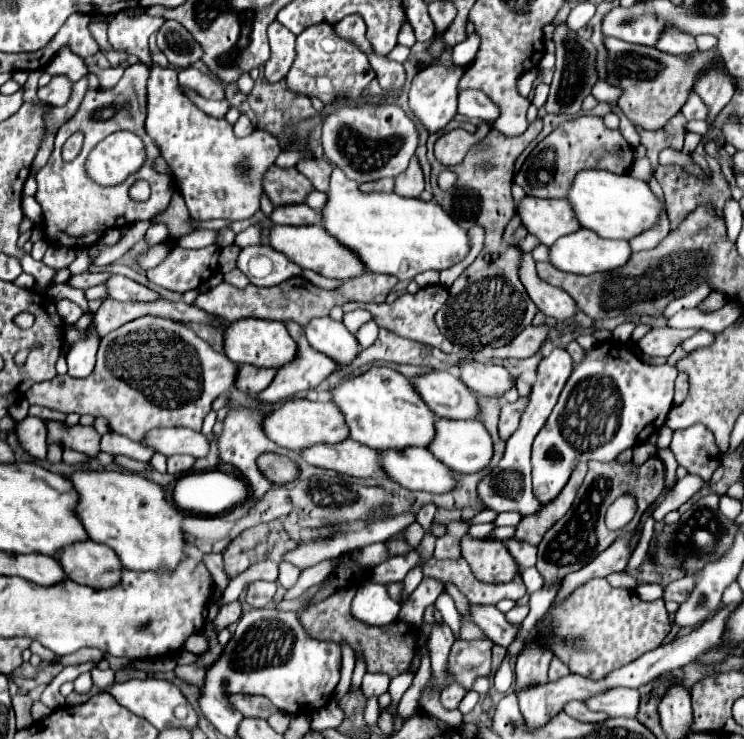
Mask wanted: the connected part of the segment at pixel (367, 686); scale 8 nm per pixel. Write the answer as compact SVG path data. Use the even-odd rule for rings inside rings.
M366 673L366 675L364 675L364 681L362 681L362 691L364 691L366 699L370 699L370 697L380 697L382 693L388 691L388 685L390 685L390 677Z

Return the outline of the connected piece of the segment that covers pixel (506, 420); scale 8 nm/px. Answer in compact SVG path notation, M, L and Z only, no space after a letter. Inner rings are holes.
M520 397L516 403L506 403L506 405L502 405L502 415L500 415L498 431L500 431L500 437L502 437L504 441L508 441L508 439L512 437L512 433L518 429L520 417L522 417L526 405L528 405L528 399L526 399L526 397Z

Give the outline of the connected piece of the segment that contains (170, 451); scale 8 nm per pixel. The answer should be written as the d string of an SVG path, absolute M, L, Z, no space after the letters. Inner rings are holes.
M172 427L172 429L152 429L146 437L144 445L154 447L158 453L170 457L176 453L188 453L192 457L208 457L210 441L188 427Z

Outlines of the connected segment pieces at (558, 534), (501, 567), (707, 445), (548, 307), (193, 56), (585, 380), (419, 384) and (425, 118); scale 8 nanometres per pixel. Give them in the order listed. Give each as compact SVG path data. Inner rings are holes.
M650 457L642 465L636 465L634 461L620 463L618 459L608 463L588 461L586 479L580 485L570 511L546 531L544 539L538 545L536 569L544 577L544 585L546 587L558 585L564 575L582 569L616 541L616 533L612 533L604 525L604 513L616 497L634 491L638 507L646 509L652 501L656 501L662 489L664 489L664 463L660 461L660 457Z
M462 537L462 553L472 573L484 583L510 583L520 573L518 563L502 541Z
M704 425L674 431L670 447L678 465L682 465L690 475L698 475L704 483L712 479L712 473L722 463L716 439Z
M524 253L524 257L522 257L520 279L522 279L530 299L536 303L536 307L544 315L554 317L556 321L564 323L580 311L576 301L564 289L556 289L554 285L548 285L544 279L538 277L538 273L534 269L534 259L530 253Z
M166 21L158 31L158 47L168 57L168 61L176 67L190 67L200 59L200 45L192 39L192 35L178 23Z
M616 339L602 341L596 349L586 351L586 357L582 363L574 365L572 377L568 379L568 385L562 389L560 399L548 417L544 429L534 439L532 447L532 491L534 497L546 505L558 493L564 489L564 485L570 479L570 473L574 471L576 463L584 457L590 457L588 451L590 447L602 447L602 445L616 445L616 457L634 447L638 441L644 443L650 435L654 435L666 421L666 415L672 407L672 397L674 397L674 379L678 371L672 365L646 365L642 363L634 351L618 343Z
M430 371L412 379L426 405L444 419L478 419L478 395L448 371Z
M450 49L444 57L438 57L438 65L426 65L416 73L410 85L410 109L416 119L426 127L428 133L442 131L456 117L456 97L458 97L458 79L464 73L464 67L454 67L450 61Z

